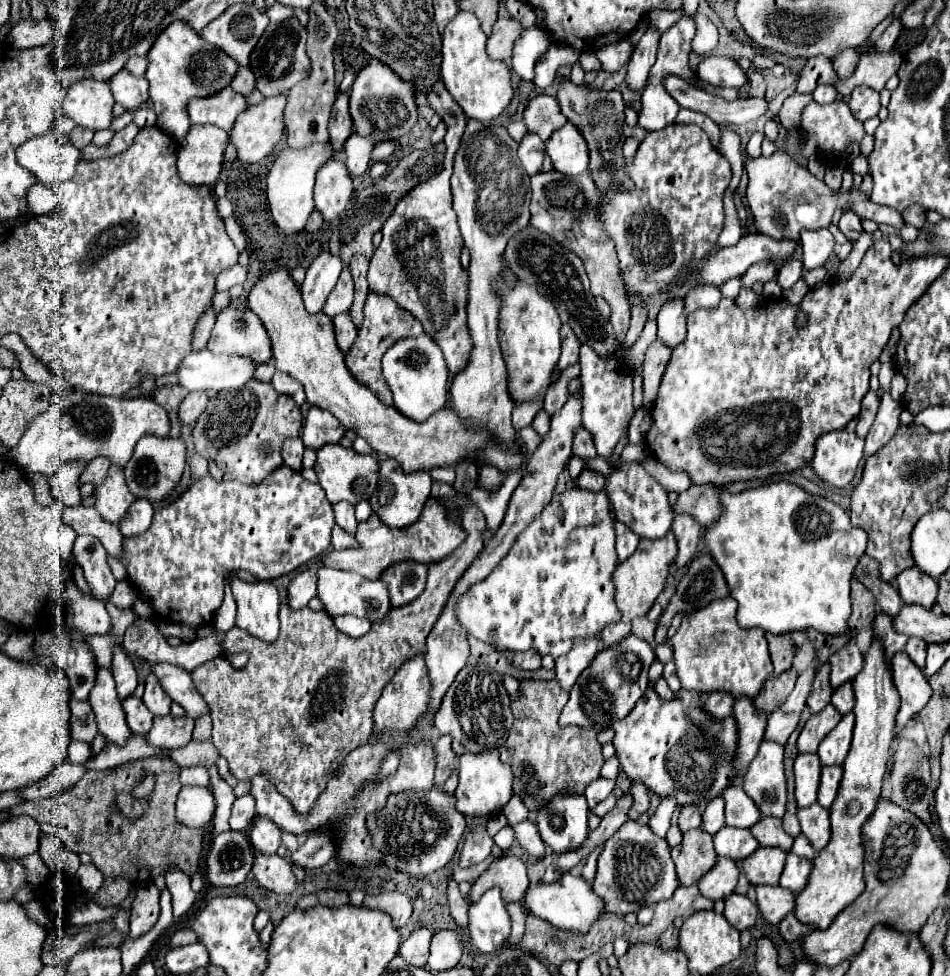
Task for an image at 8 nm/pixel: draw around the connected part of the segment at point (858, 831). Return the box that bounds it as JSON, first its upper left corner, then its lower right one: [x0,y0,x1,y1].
[794,645,900,929]

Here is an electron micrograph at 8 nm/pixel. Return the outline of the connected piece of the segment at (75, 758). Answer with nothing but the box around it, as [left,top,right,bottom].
[68,740,90,764]

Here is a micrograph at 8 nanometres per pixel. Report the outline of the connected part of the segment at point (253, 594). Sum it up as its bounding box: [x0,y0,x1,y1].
[232,579,280,643]

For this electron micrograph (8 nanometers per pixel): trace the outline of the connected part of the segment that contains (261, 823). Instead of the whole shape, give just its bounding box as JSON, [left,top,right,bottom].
[248,817,282,855]

